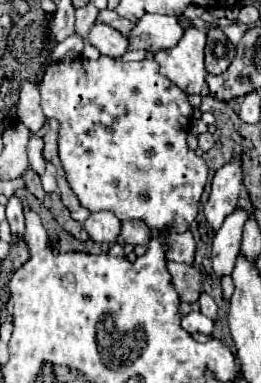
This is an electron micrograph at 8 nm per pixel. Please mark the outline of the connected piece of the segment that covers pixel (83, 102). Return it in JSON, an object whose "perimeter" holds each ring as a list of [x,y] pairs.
{"perimeter":[[[100,56],[98,60],[74,58],[70,62],[54,62],[46,68],[44,78],[38,84],[38,88],[40,88],[40,96],[42,96],[44,114],[58,120],[58,124],[60,124],[60,132],[58,132],[60,162],[64,166],[66,180],[68,180],[72,192],[78,196],[78,200],[84,208],[88,208],[90,212],[110,210],[120,220],[136,220],[138,218],[138,220],[144,220],[150,230],[170,230],[170,234],[178,234],[178,232],[188,230],[188,226],[194,222],[194,218],[198,214],[200,196],[202,196],[204,186],[208,182],[208,166],[206,166],[204,158],[196,156],[196,152],[186,144],[186,134],[190,130],[190,114],[192,114],[188,94],[182,88],[178,88],[174,82],[170,82],[166,76],[160,74],[160,66],[158,66],[158,62],[154,62],[152,56],[148,56],[142,62],[118,62],[110,56]]]}

